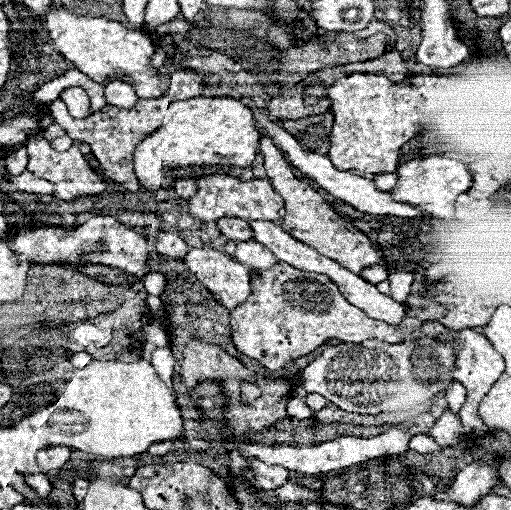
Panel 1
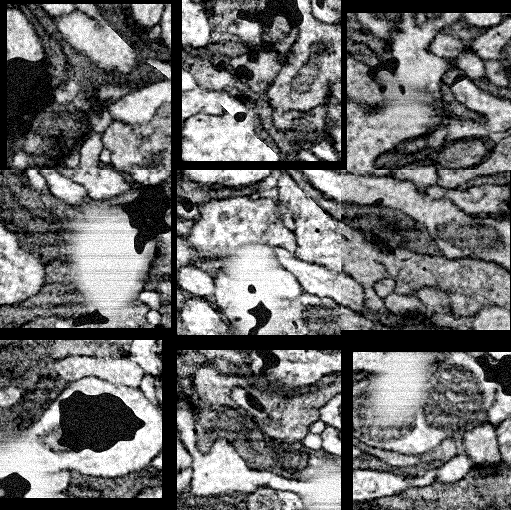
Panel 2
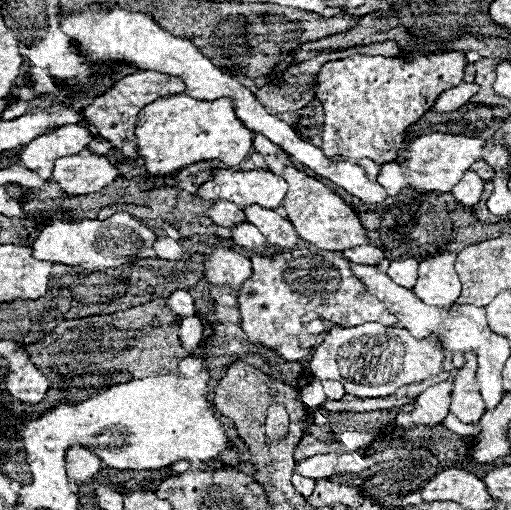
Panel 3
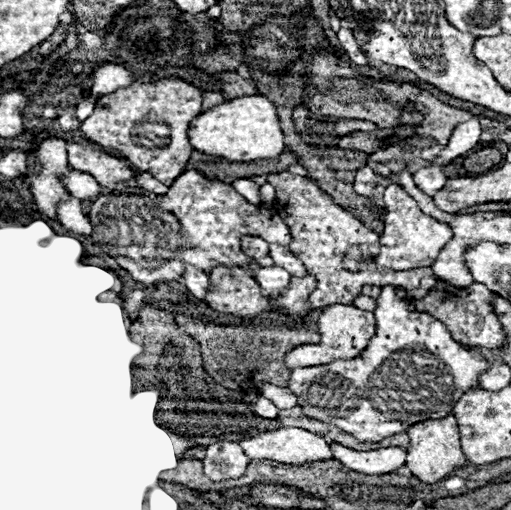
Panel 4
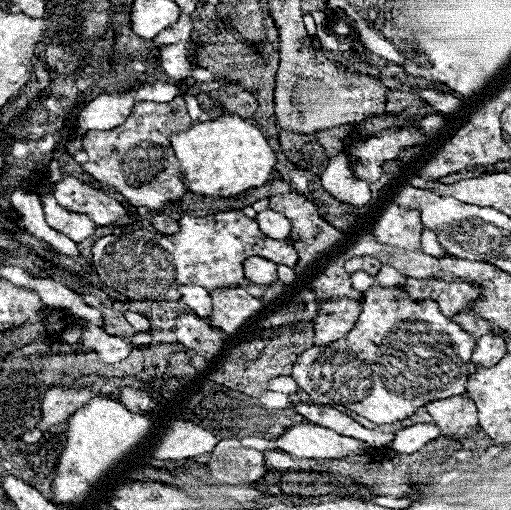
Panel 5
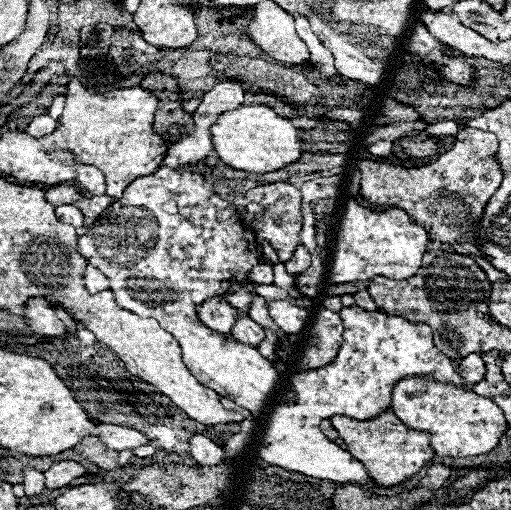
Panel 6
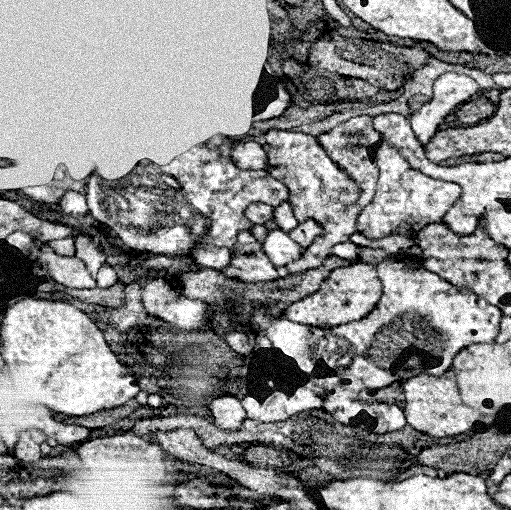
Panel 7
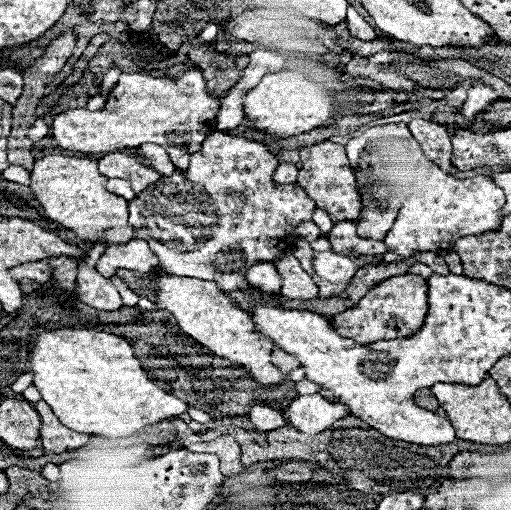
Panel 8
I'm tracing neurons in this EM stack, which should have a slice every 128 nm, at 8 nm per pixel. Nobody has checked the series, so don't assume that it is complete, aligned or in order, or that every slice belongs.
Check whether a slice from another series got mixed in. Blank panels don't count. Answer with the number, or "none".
none

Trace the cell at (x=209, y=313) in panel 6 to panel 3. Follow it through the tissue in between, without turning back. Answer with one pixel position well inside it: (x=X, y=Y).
(x=168, y=248)

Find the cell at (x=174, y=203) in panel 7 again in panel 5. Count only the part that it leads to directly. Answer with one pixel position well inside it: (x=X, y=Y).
(x=207, y=254)

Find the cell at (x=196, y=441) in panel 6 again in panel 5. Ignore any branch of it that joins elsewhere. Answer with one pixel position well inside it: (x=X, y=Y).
(x=232, y=464)

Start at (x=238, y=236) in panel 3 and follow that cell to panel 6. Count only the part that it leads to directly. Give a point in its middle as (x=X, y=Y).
(x=292, y=318)

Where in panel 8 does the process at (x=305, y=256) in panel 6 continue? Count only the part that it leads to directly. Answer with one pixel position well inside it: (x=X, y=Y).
(x=343, y=237)

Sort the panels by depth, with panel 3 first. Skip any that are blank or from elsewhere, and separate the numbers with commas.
3, 1, 2, 5, 4, 7, 8, 6

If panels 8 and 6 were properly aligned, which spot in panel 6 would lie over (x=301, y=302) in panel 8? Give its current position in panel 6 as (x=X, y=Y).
(x=247, y=344)

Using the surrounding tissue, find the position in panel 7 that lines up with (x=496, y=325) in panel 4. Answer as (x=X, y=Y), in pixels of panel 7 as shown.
(x=495, y=279)

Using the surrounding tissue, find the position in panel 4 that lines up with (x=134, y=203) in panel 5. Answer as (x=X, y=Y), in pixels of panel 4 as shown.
(x=133, y=164)

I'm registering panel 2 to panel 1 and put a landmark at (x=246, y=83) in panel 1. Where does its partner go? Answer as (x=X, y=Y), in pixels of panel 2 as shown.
(x=233, y=83)

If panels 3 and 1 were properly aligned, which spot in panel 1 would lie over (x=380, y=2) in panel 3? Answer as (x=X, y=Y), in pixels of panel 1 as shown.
(x=391, y=21)

